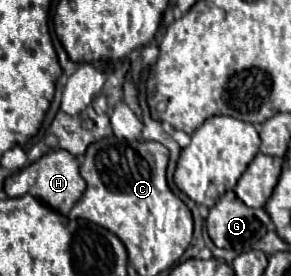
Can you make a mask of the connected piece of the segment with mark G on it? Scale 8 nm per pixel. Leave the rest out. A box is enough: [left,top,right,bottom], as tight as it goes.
[207,190,273,252]

